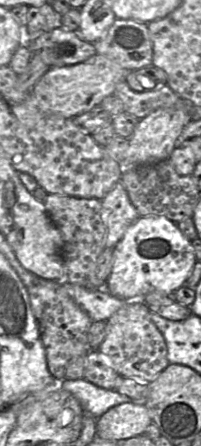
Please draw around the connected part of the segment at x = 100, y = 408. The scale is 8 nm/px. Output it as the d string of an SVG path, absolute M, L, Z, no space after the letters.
M65 378L58 381L61 388L70 392L81 404L83 410L93 416L100 418L109 409L122 403L132 402L132 400L117 392L100 388L85 379L68 380Z

